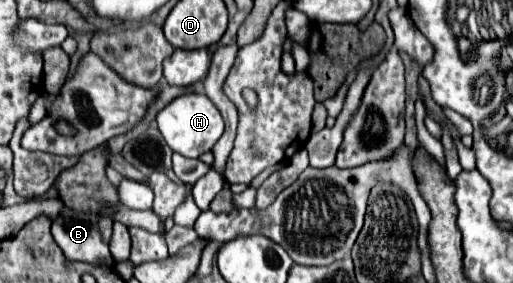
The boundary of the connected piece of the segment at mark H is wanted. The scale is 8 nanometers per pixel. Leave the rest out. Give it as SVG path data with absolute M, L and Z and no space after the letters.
M188 92L174 98L156 114L156 122L166 144L186 158L200 158L204 152L210 152L224 134L224 120L220 116L220 110L204 92Z

